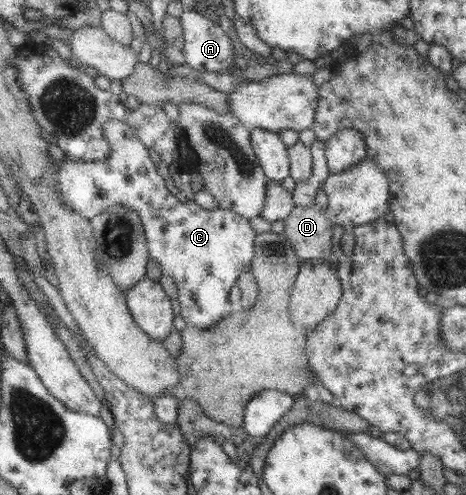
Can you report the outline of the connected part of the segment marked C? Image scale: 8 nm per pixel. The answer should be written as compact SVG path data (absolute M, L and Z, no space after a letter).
M108 120L104 124L104 133L112 146L112 155L106 161L90 160L89 162L68 160L66 157L64 163L56 165L58 178L51 186L59 190L62 201L70 209L89 220L115 205L123 205L136 212L143 221L152 258L160 264L162 274L169 275L177 284L177 298L180 302L182 318L187 324L191 323L199 328L215 327L220 320L232 315L236 309L230 301L230 292L238 284L239 277L245 271L252 270L258 234L253 230L249 219L238 212L221 207L206 210L193 200L183 203L177 196L173 196L165 186L165 178L157 172L155 162L149 157L149 148L143 144L130 124L123 120Z

